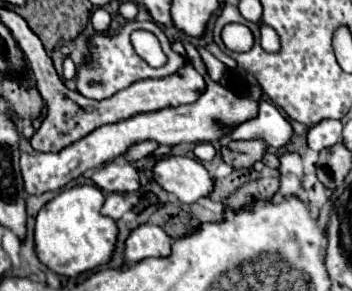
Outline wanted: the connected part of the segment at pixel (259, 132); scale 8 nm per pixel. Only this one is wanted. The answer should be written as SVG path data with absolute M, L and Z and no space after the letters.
M260 101L258 117L252 121L246 121L240 125L240 129L234 129L230 133L230 139L262 139L268 145L280 149L290 143L292 139L292 125L290 121L280 113L280 109L272 103Z

